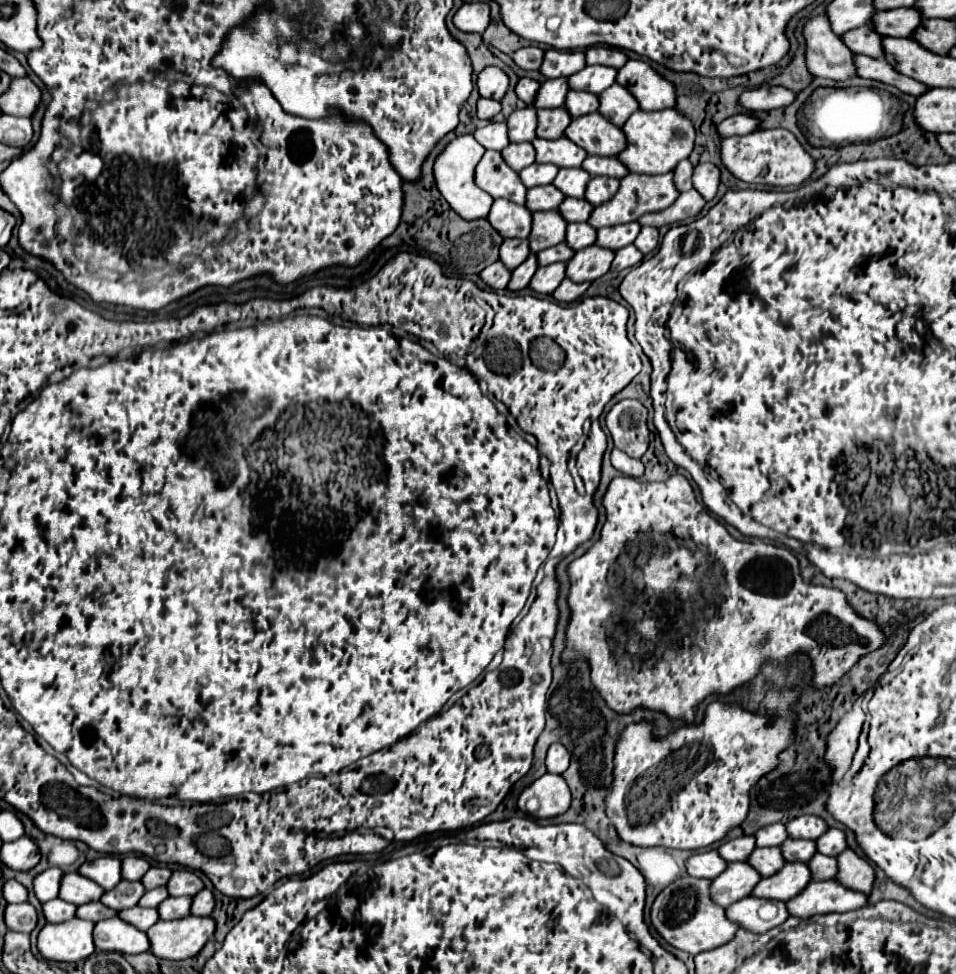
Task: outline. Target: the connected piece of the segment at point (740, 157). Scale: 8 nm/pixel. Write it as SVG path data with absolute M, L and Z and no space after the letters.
M756 129L748 135L736 135L722 141L722 163L732 175L754 185L788 187L802 185L816 169L814 157L800 145L788 129Z

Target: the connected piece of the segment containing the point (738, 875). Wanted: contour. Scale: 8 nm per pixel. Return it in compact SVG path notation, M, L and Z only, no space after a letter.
M728 863L726 871L720 873L712 881L712 887L710 887L712 899L718 905L728 907L728 905L740 901L742 897L748 897L760 879L762 879L760 873L756 873L756 869L752 869L752 865Z

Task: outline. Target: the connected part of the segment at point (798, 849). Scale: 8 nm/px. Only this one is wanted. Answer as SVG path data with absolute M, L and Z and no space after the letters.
M786 839L782 843L782 855L786 861L808 863L814 853L816 853L816 841L810 839Z

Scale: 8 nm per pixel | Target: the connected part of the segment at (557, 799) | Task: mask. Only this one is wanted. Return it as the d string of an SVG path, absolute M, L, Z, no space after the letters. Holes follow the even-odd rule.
M542 775L532 785L528 785L520 797L518 797L518 809L526 815L544 819L544 817L556 817L570 807L570 789L562 775ZM530 803L536 803L536 807L530 807Z

